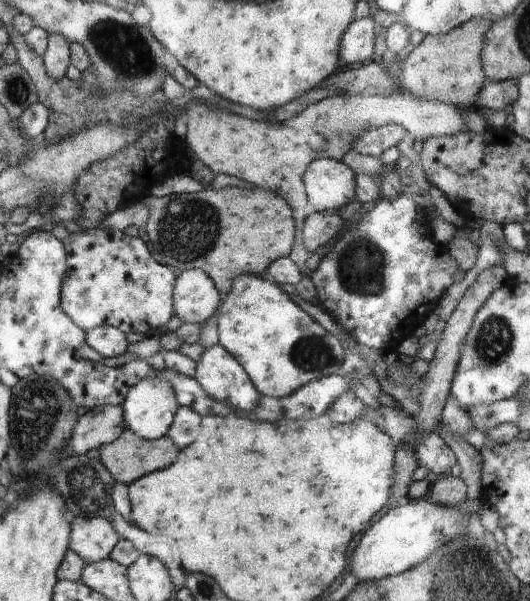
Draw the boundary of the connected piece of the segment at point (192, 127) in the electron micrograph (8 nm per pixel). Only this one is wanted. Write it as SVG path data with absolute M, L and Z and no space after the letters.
M403 92L394 95L336 95L317 101L304 109L300 114L289 118L284 124L254 122L244 116L236 116L226 110L218 110L200 101L192 100L186 104L185 139L192 150L208 168L216 174L224 172L240 180L252 182L256 186L276 190L293 212L295 220L295 239L290 258L296 260L301 276L309 273L304 260L310 252L302 241L302 227L314 208L310 206L303 183L304 171L316 158L341 158L353 148L353 142L364 130L397 124L403 126L413 138L453 135L466 130L466 118L462 117L462 108L447 105L440 101L431 101L422 97L406 98Z

